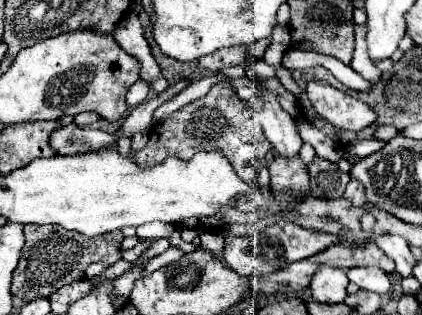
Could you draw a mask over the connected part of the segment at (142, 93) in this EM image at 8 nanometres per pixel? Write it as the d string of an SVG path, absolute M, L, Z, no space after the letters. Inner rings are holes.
M138 80L134 86L130 86L130 90L126 94L126 104L130 108L136 108L138 104L142 104L148 98L148 94L150 94L150 86L146 82Z

